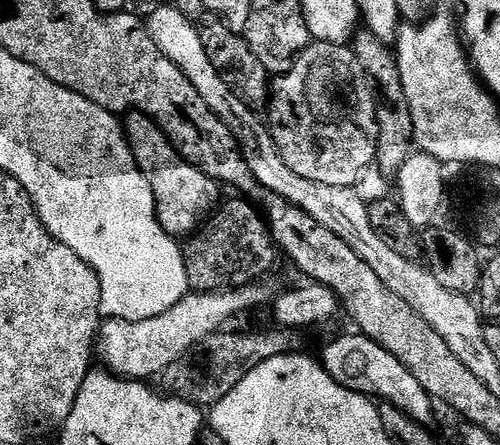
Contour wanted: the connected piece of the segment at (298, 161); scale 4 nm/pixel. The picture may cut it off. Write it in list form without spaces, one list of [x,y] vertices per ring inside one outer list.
[[[313,41],[307,49],[292,62],[285,75],[277,75],[271,80],[268,96],[267,122],[270,124],[272,140],[280,151],[282,161],[298,177],[308,175],[306,181],[318,181],[318,185],[355,188],[376,161],[376,96],[364,70],[351,46],[342,43],[322,43]]]

